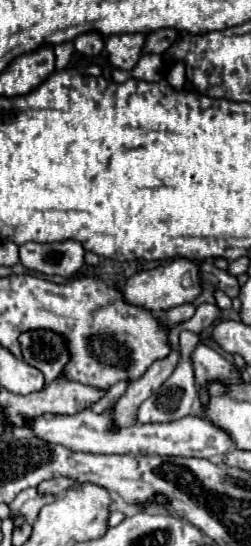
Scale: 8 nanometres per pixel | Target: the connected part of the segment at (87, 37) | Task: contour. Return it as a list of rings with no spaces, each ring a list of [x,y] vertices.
[[[88,32],[88,34],[82,34],[74,40],[74,48],[82,56],[98,56],[104,48],[104,38],[96,32]]]

